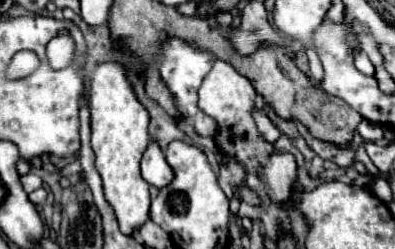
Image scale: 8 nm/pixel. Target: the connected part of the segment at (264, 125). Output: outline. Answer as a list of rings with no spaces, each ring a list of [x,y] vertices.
[[[253,112],[253,116],[255,116],[255,122],[257,122],[257,128],[259,128],[259,132],[261,132],[261,136],[265,138],[265,142],[269,142],[269,144],[275,144],[277,140],[279,140],[279,130],[269,122],[269,118],[265,116],[265,114],[261,114],[261,112]]]

